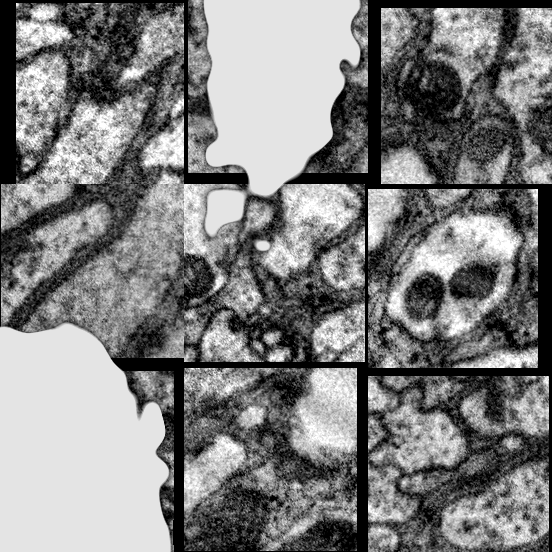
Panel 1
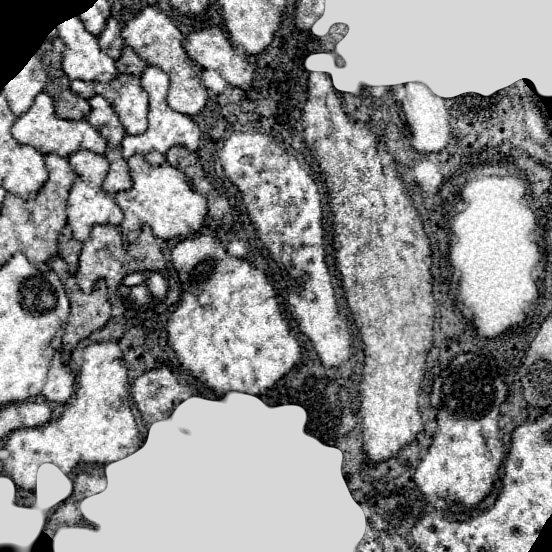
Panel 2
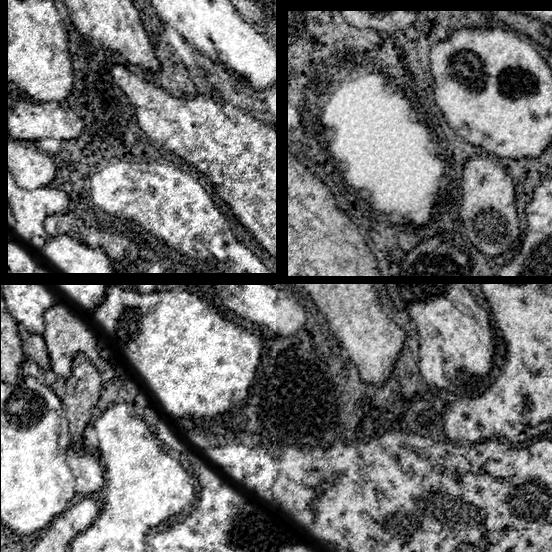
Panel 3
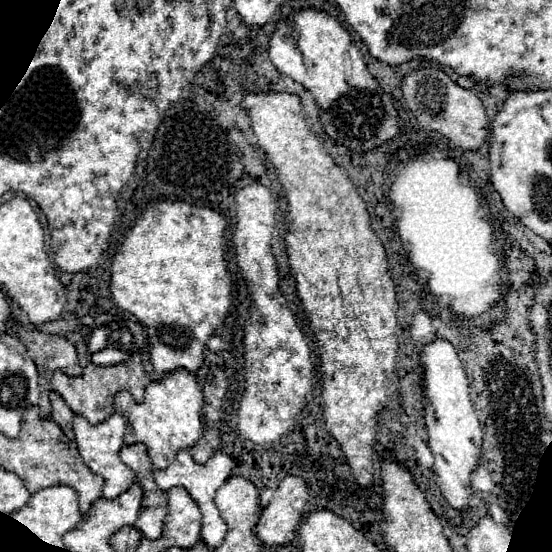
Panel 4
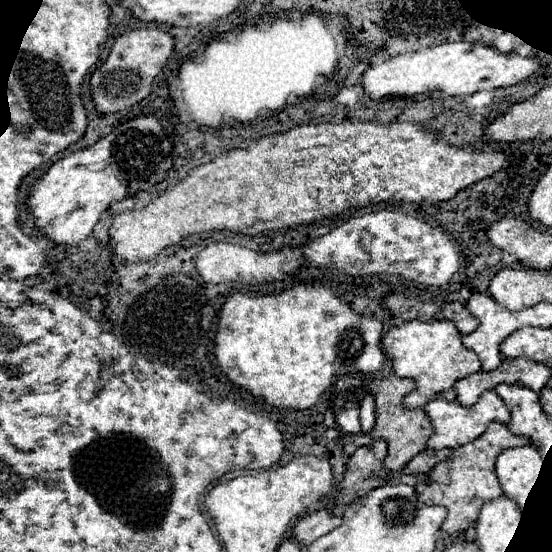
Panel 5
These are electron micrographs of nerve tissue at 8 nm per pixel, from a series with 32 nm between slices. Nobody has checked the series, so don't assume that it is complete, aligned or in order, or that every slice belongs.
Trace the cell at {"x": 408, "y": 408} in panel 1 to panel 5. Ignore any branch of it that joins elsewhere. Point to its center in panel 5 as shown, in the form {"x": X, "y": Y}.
{"x": 431, "y": 353}

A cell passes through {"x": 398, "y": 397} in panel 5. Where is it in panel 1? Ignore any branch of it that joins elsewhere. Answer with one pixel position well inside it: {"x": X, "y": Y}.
{"x": 220, "y": 348}

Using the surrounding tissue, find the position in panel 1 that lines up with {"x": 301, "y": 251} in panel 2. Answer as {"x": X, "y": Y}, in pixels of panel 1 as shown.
{"x": 16, "y": 278}

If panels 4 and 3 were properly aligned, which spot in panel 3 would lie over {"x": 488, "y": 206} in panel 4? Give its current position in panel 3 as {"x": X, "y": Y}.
{"x": 425, "y": 115}

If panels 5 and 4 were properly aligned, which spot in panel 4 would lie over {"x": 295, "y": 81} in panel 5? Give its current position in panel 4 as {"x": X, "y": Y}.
{"x": 439, "y": 275}

